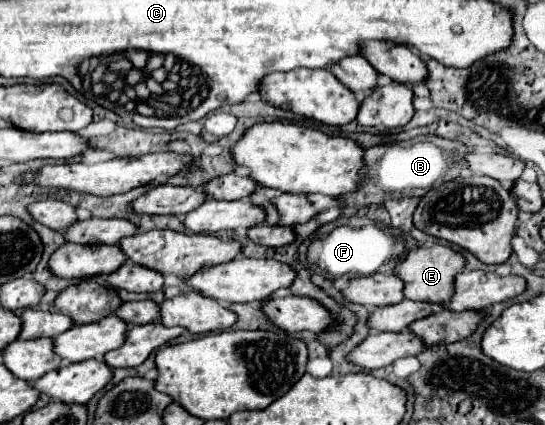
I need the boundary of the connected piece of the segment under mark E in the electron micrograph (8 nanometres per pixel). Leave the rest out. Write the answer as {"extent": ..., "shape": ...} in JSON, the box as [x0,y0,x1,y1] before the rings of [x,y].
{"extent":[395,244,465,304],"shape":[[[441,244],[419,246],[407,254],[395,268],[395,274],[405,282],[405,298],[423,300],[431,304],[447,304],[451,294],[455,294],[455,276],[465,268],[465,258]]]}

